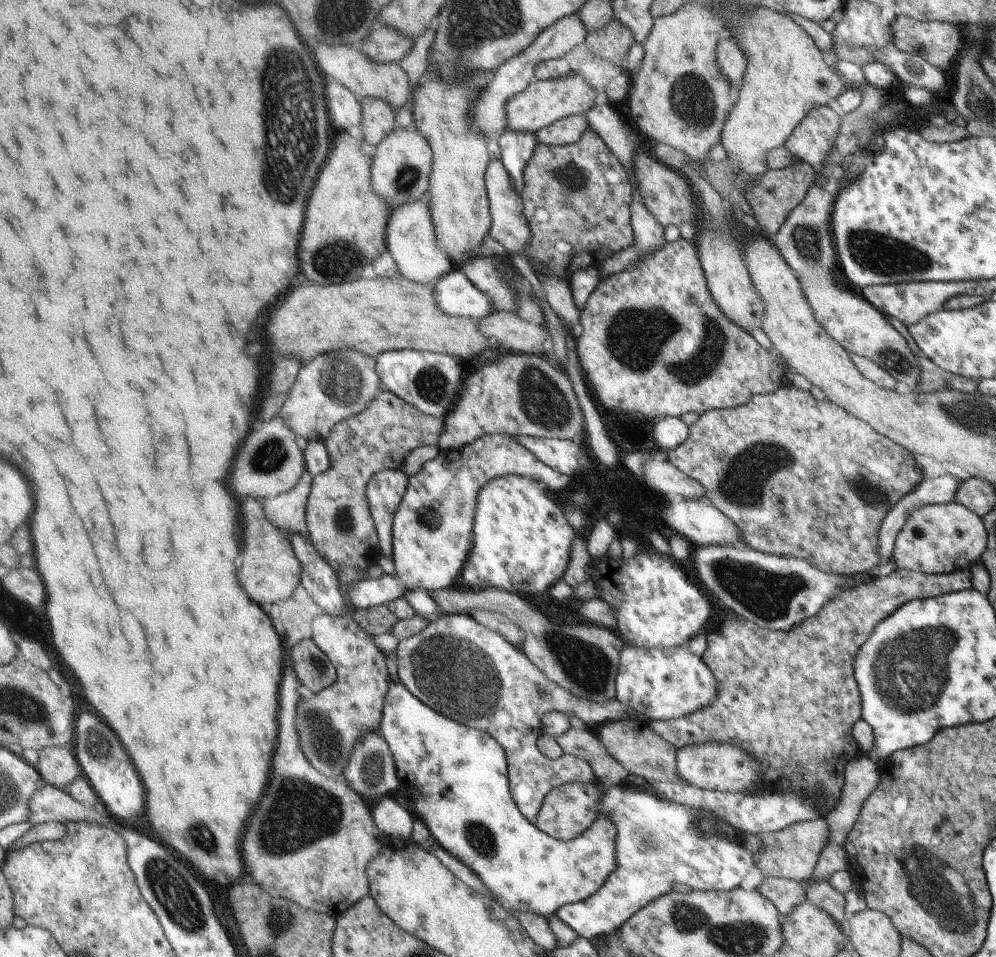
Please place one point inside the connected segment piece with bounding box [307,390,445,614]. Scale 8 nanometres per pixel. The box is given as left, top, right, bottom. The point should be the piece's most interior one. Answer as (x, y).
(379, 438)

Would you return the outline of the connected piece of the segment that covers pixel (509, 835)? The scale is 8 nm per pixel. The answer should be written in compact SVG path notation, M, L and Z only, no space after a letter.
M394 651L386 653L385 660L388 662L392 686L390 686L388 698L386 698L384 702L384 717L381 719L379 730L384 734L384 738L387 740L389 748L392 750L396 760L400 786L404 792L406 792L407 796L409 796L411 803L411 809L409 809L410 814L412 814L414 818L420 819L426 825L426 828L429 828L430 834L435 838L437 844L443 849L446 849L451 855L454 855L460 862L463 862L472 872L475 872L479 876L479 879L488 887L494 900L498 901L505 909L510 909L510 912L518 909L547 917L556 914L561 906L570 906L572 903L582 902L588 899L589 896L592 896L599 888L602 888L605 880L617 870L617 824L608 815L600 816L599 814L596 822L588 831L584 832L584 834L577 836L576 839L561 841L538 830L538 827L532 826L530 821L526 822L526 818L520 814L515 800L511 797L508 757L505 755L505 749L502 748L501 743L493 736L490 736L490 733L470 727L469 725L463 725L458 720L455 721L451 717L446 717L444 714L424 704L420 698L416 698L404 684L400 682L397 653Z

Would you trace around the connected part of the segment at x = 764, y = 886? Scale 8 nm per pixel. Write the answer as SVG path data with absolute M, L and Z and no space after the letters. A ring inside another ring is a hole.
M764 878L757 889L772 901L782 918L789 917L795 906L807 900L806 886L792 879Z

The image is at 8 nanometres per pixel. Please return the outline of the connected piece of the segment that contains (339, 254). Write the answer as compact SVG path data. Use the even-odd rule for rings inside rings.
M352 130L336 138L336 148L310 200L302 240L302 268L312 283L335 285L360 279L362 268L387 250L384 230L391 210L387 200L373 190L373 157L362 153L363 143L362 136Z

